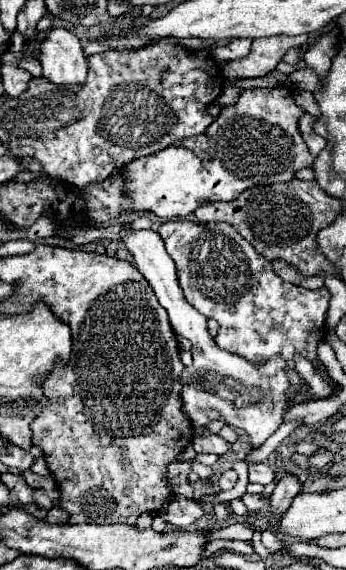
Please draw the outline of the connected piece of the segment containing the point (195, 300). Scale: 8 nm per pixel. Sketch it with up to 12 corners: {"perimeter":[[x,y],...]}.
{"perimeter":[[168,220],[160,236],[216,342],[254,366],[326,334],[328,288],[284,282],[230,224]]}

